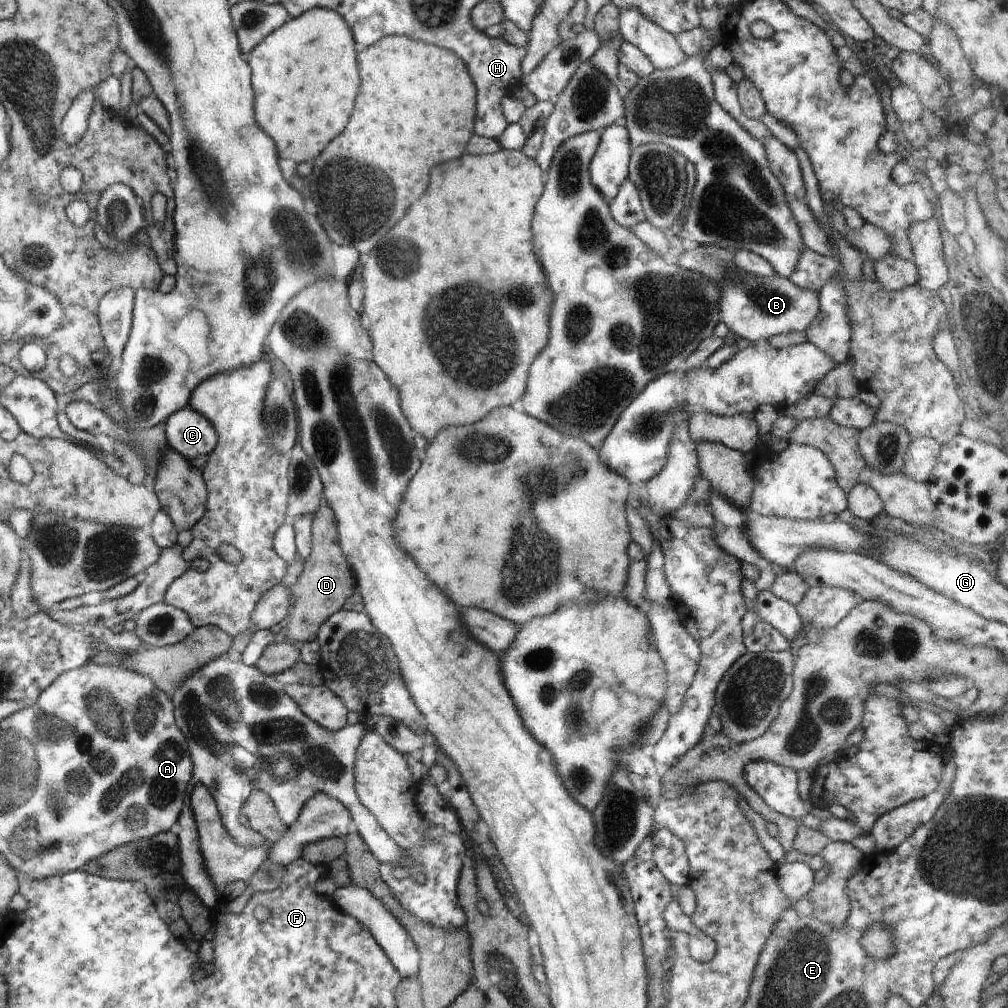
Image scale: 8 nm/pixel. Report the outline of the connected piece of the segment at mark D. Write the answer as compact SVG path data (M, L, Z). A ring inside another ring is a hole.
M323 501L314 515L312 524L312 551L306 562L303 563L302 574L290 588L292 607L285 626L280 628L281 635L295 644L304 644L316 640L320 626L332 614L343 609L348 596L351 596L357 587L347 559L341 552L338 542L338 530L334 520L334 512Z

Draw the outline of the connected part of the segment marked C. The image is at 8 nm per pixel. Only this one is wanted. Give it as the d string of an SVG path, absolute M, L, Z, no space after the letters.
M189 406L174 412L164 424L170 449L187 461L209 456L217 446L218 434L214 424Z

